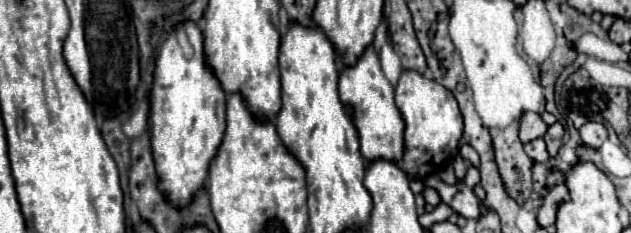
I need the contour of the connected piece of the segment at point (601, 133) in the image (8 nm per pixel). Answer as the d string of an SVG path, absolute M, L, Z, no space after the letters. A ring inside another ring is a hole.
M587 122L581 126L579 130L583 144L591 146L591 148L599 148L605 140L607 140L607 128L599 122Z

